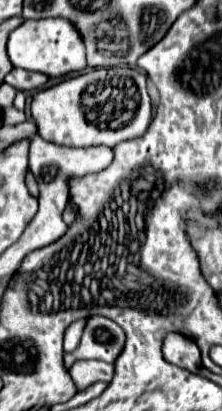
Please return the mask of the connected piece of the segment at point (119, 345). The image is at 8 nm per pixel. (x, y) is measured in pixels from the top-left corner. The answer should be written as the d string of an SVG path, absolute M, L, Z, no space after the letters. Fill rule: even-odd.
M90 317L84 325L80 347L72 353L74 359L100 359L114 363L124 349L124 331L108 317Z

